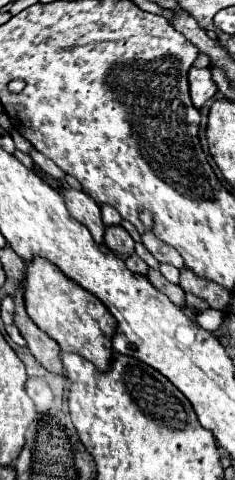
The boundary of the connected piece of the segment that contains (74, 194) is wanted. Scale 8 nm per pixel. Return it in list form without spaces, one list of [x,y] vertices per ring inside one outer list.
[[[67,189],[63,193],[63,199],[65,199],[65,205],[67,205],[71,217],[77,219],[79,223],[83,223],[91,231],[95,243],[101,245],[103,243],[105,225],[101,221],[99,205],[91,197],[87,197],[83,191],[77,191],[77,189]]]

